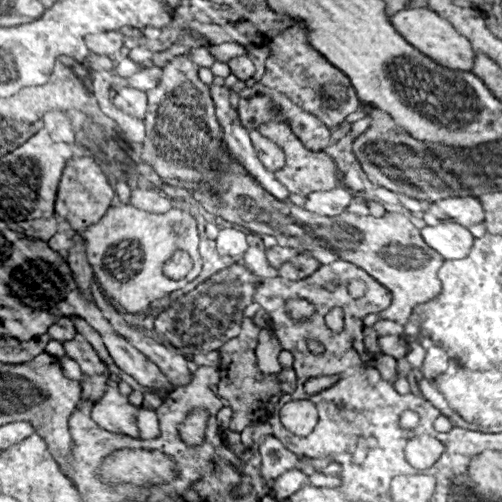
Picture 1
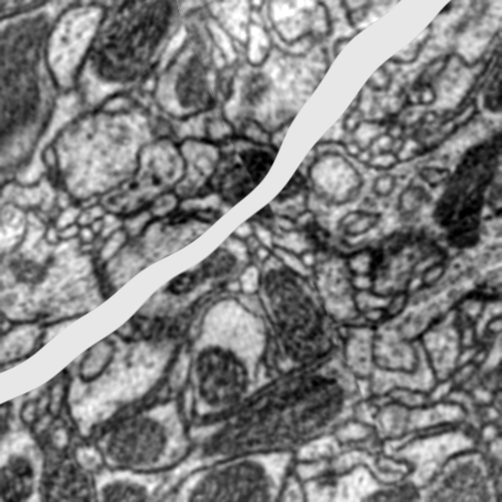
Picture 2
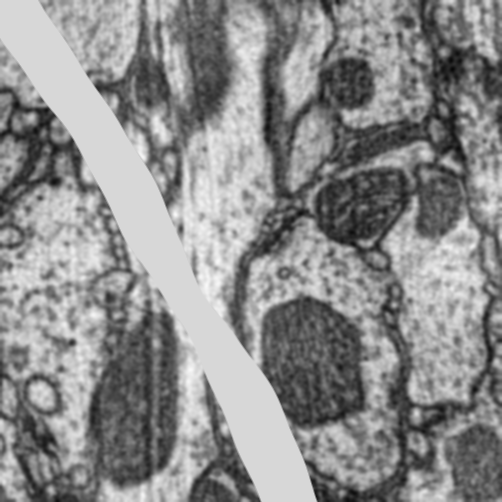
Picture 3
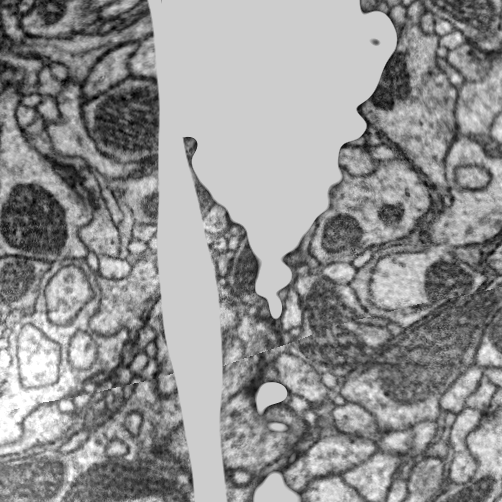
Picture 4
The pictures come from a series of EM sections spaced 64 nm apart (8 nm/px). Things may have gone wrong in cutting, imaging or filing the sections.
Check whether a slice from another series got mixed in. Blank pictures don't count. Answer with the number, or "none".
3

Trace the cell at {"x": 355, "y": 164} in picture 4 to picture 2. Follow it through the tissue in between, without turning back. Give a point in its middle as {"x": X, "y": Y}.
{"x": 135, "y": 223}

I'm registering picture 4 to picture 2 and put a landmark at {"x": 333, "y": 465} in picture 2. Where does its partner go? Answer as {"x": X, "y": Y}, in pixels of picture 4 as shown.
{"x": 473, "y": 412}

